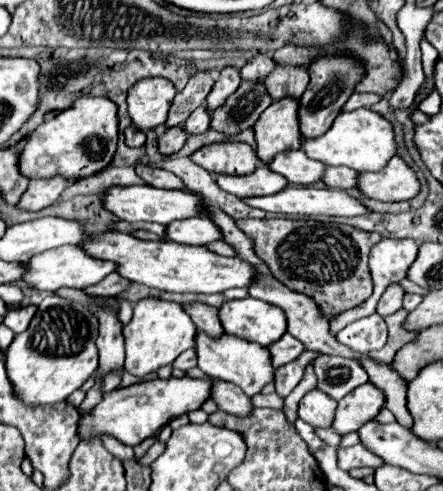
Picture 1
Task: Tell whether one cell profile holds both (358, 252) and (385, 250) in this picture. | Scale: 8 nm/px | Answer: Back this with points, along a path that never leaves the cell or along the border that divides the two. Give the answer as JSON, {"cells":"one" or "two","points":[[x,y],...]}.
{"cells":"two","points":[[330,321],[338,318],[346,311],[361,306],[371,297],[374,284],[368,265],[369,254],[371,248],[377,242],[380,242],[382,238]]}

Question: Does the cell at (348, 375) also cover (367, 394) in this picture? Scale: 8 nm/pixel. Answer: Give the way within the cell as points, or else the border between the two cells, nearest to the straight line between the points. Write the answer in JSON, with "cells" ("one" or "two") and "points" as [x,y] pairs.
{"cells":"two","points":[[338,401],[341,401],[355,388],[369,381]]}

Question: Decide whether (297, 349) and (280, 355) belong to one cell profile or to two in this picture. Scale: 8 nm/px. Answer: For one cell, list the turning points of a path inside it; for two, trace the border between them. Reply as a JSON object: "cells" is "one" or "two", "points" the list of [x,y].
{"cells":"one","points":[[289,352]]}

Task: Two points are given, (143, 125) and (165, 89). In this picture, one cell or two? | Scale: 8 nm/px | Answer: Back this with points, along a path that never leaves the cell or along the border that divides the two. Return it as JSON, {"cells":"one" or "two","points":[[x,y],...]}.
{"cells":"one","points":[[154,102]]}

